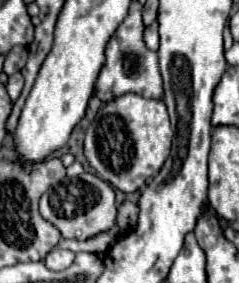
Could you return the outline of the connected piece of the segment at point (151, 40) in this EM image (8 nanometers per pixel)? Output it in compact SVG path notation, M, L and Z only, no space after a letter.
M152 22L146 32L144 32L144 40L146 40L146 46L150 50L158 50L158 44L160 44L160 38L158 38L158 22Z

